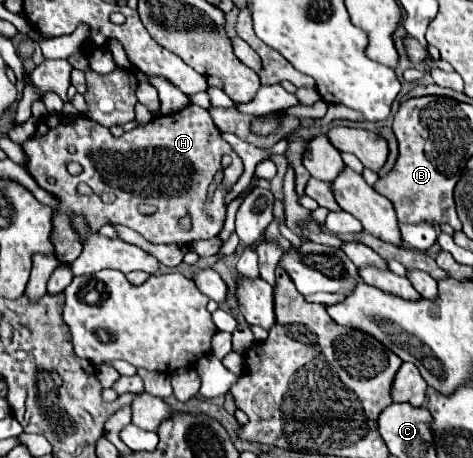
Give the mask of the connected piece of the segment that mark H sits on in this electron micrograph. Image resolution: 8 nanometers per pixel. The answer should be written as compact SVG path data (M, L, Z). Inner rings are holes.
M187 105L177 115L169 117L155 117L147 125L141 125L133 131L123 133L121 137L113 137L109 129L101 127L99 123L87 119L85 115L47 115L39 121L37 131L31 139L27 139L23 145L23 151L27 155L25 169L29 175L37 181L39 187L49 191L53 197L57 197L59 207L53 211L53 231L51 231L51 243L55 247L55 255L63 263L73 263L83 247L83 237L75 231L73 219L83 217L91 231L97 231L101 225L127 225L141 233L151 243L183 243L189 245L193 239L211 239L219 235L223 223L225 223L225 203L223 197L231 191L233 183L243 173L243 163L239 155L229 147L229 143L221 137L221 131L213 123L209 111L197 105ZM223 153L229 153L233 157L233 163L229 167L221 165ZM67 161L79 161L83 171L81 175L69 175L65 169ZM217 173L223 173L221 185L213 191L213 197L209 199L209 185L213 183L213 177ZM79 185L87 185L89 191L79 191ZM189 217L191 229L179 229L179 219Z

